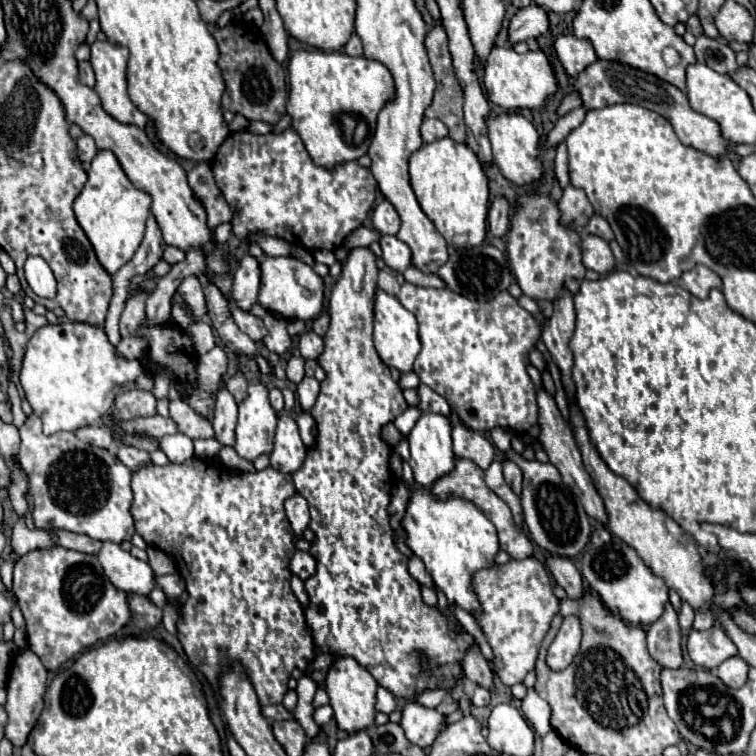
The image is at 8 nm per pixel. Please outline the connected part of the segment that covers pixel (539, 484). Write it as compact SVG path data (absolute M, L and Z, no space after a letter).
M518 460L518 466L524 474L522 484L522 510L526 518L526 528L532 536L532 540L550 552L552 556L566 556L572 558L584 550L584 546L590 540L590 520L582 508L582 502L576 498L576 494L566 486L558 474L558 470L548 462L540 464L536 460Z

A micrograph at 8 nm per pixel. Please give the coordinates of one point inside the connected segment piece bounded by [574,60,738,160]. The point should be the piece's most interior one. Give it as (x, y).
(603, 82)

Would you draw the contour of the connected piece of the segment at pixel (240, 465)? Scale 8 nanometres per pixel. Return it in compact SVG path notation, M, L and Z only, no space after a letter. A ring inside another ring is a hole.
M223 446L219 451L220 460L230 469L239 469L242 472L256 472L253 463L241 458L233 447Z

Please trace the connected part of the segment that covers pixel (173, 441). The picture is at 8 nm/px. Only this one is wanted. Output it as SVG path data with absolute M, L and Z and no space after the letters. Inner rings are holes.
M180 432L160 438L160 448L168 456L168 460L174 462L174 464L182 464L182 462L186 462L194 456L192 440L186 434L180 434Z

